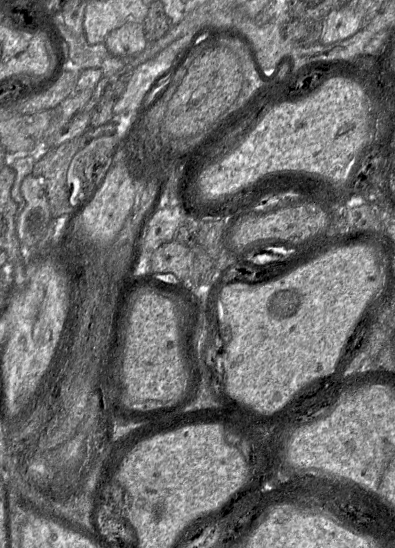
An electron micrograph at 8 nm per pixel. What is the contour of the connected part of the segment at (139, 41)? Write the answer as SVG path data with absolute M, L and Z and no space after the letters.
M127 23L113 30L104 41L115 56L138 54L147 45L143 23Z

